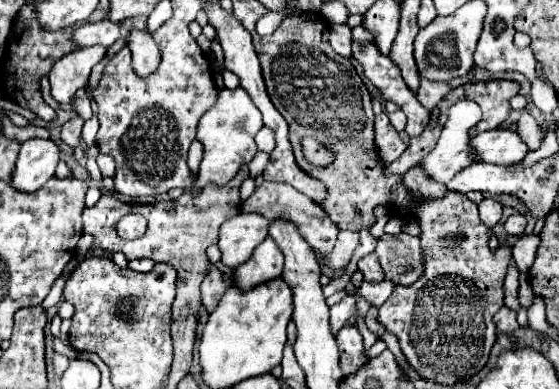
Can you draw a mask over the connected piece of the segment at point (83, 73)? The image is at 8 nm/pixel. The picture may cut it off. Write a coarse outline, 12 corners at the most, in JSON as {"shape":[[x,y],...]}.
{"shape":[[101,45],[63,55],[49,71],[51,97],[69,103],[105,57]]}

